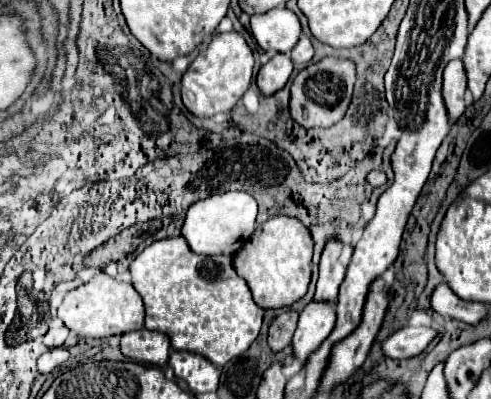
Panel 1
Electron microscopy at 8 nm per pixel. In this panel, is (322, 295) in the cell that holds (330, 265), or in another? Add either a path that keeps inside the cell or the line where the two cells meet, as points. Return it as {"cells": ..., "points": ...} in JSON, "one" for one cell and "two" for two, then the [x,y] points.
{"cells":"one","points":[[327,282]]}

